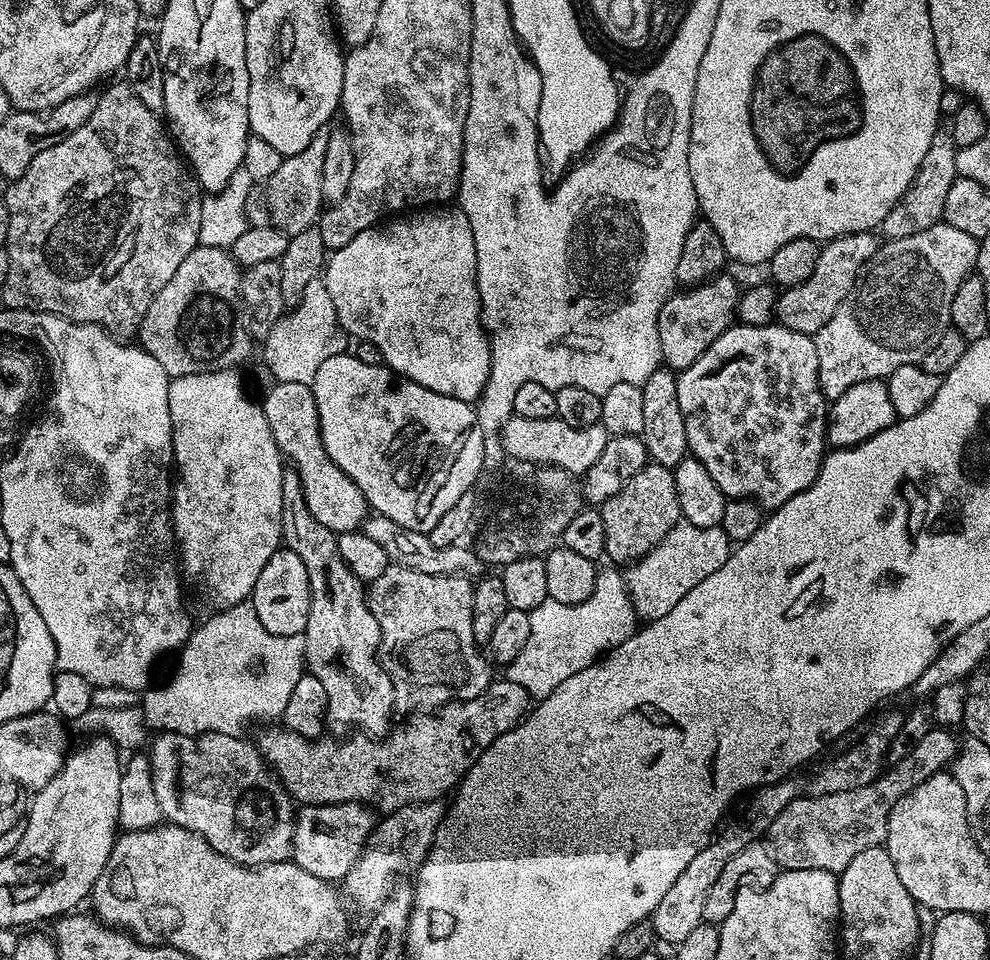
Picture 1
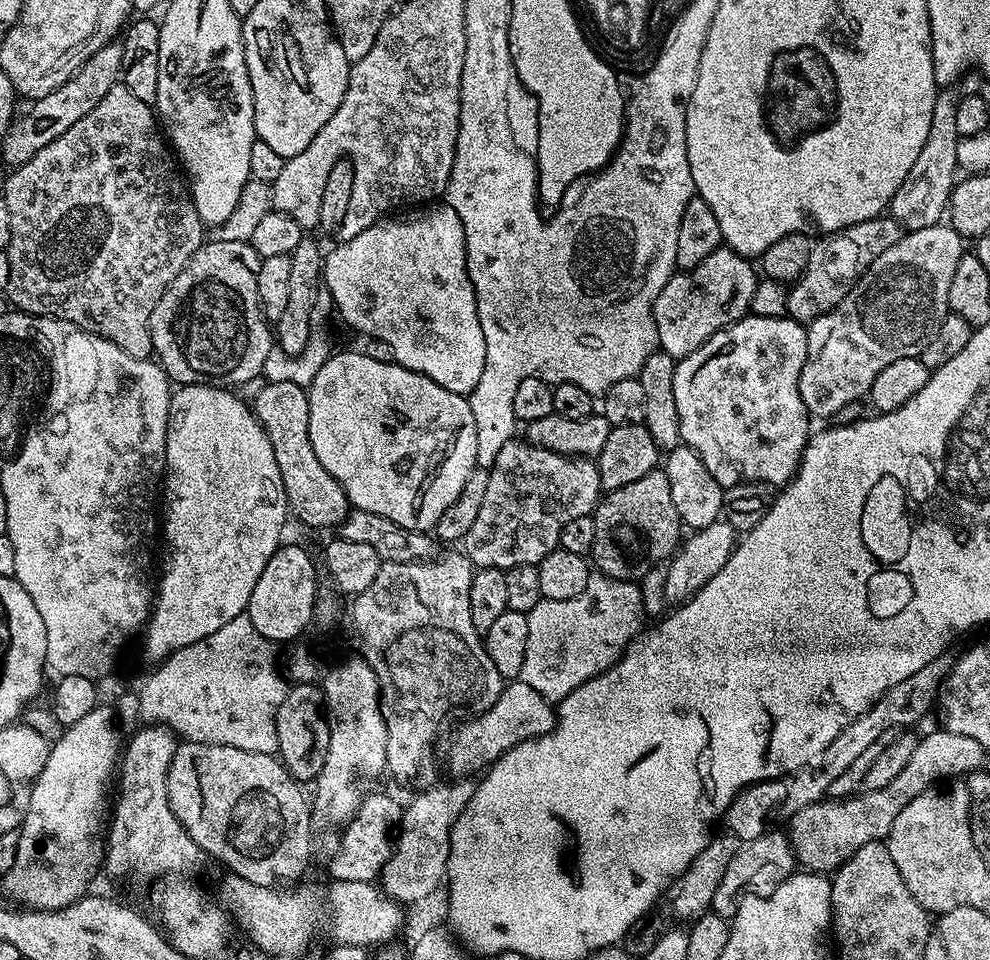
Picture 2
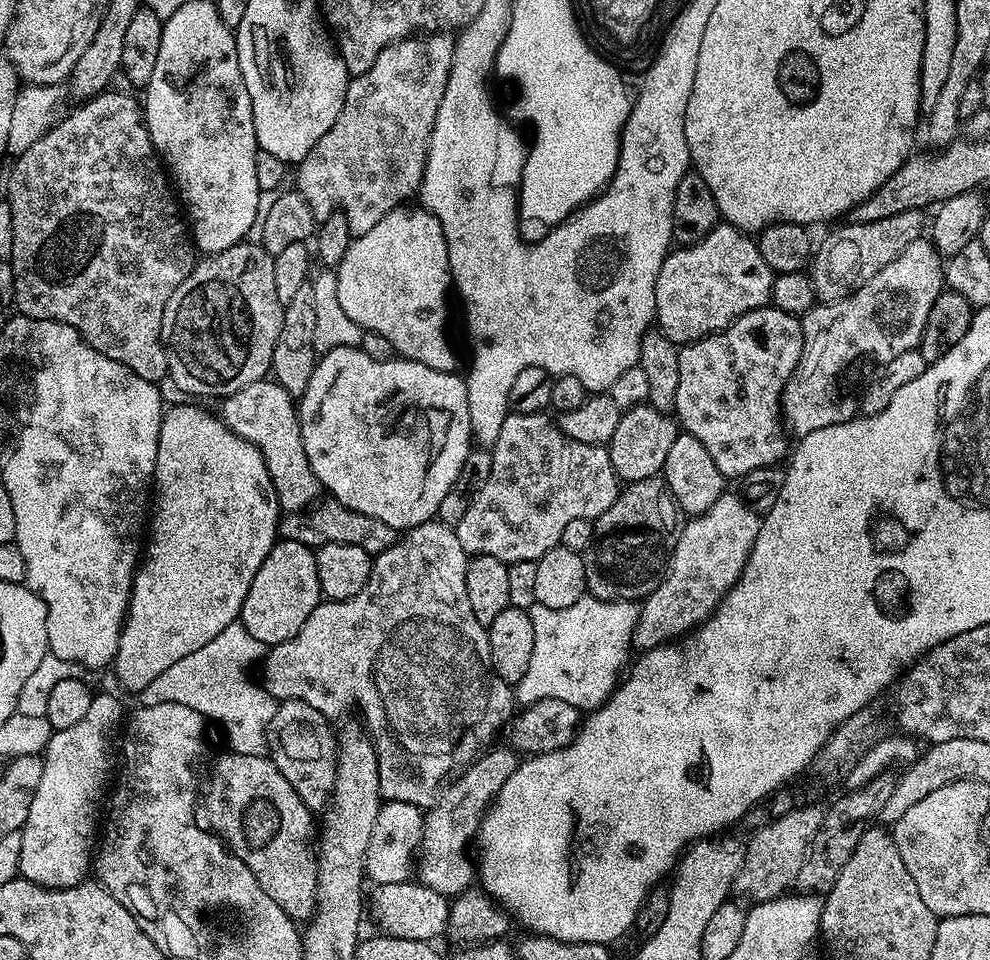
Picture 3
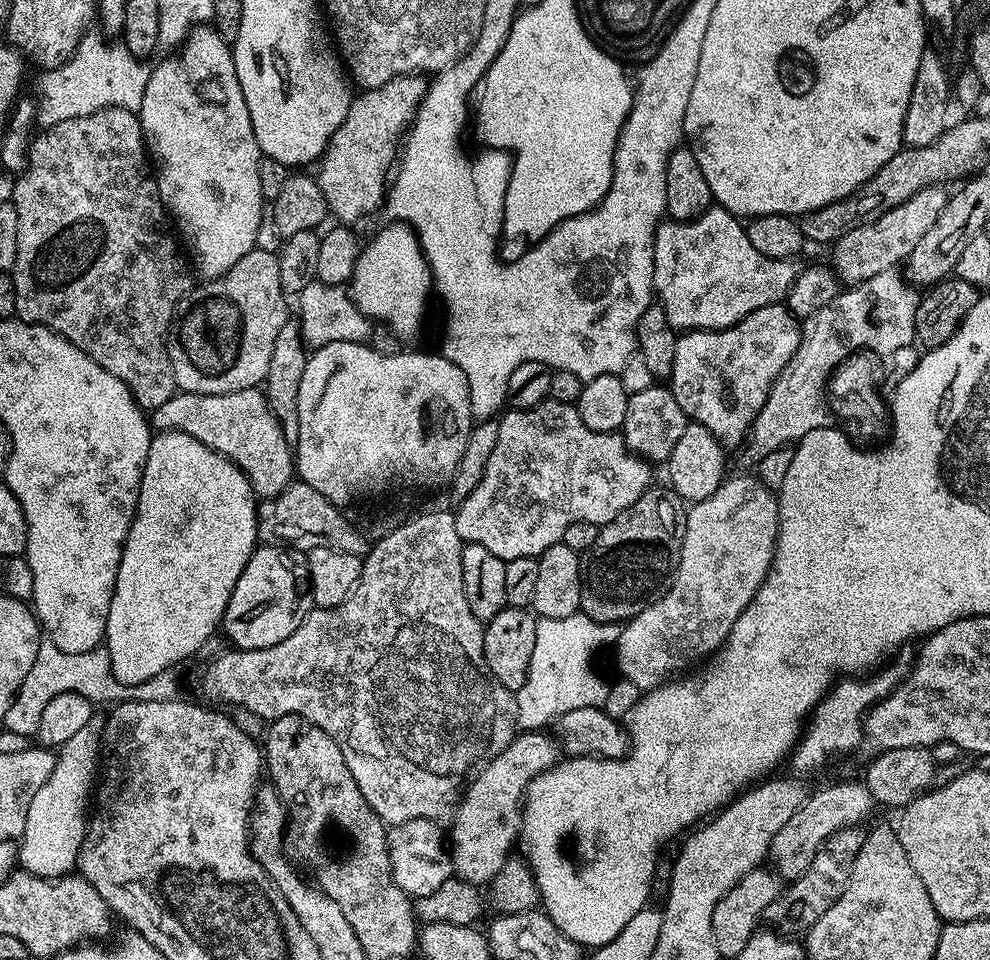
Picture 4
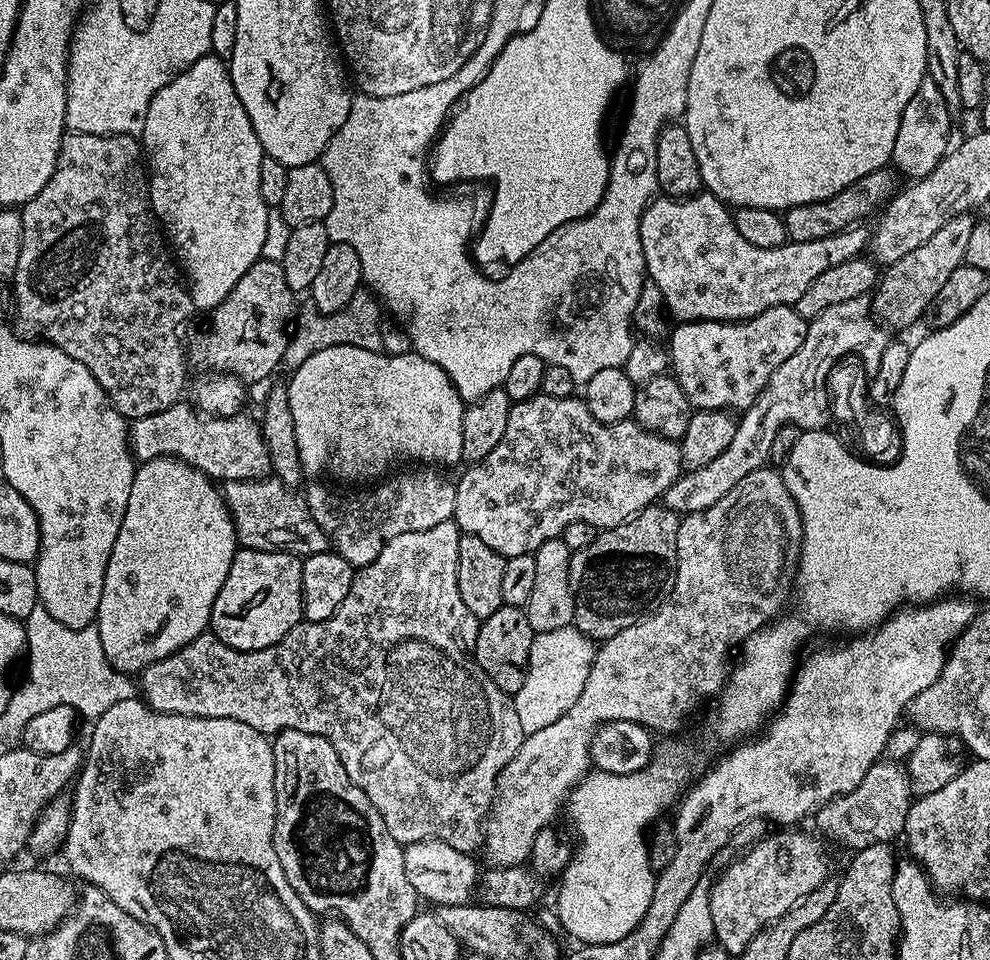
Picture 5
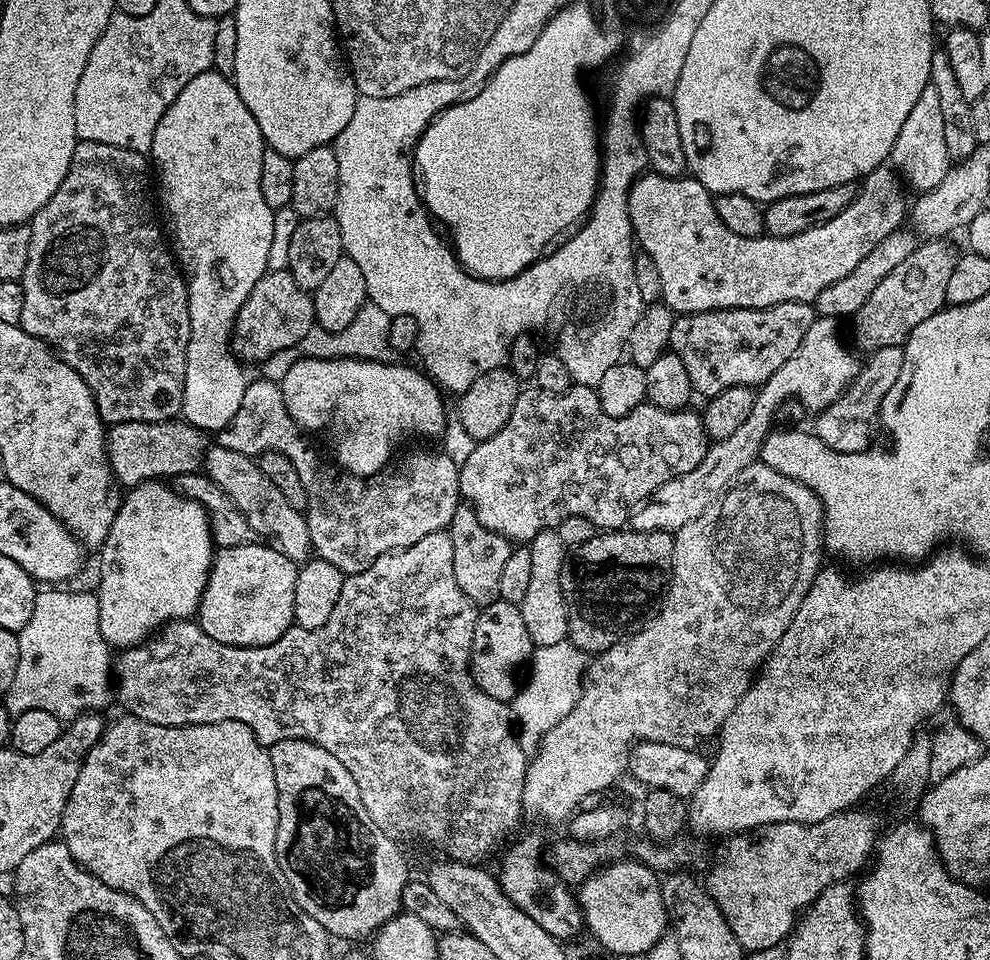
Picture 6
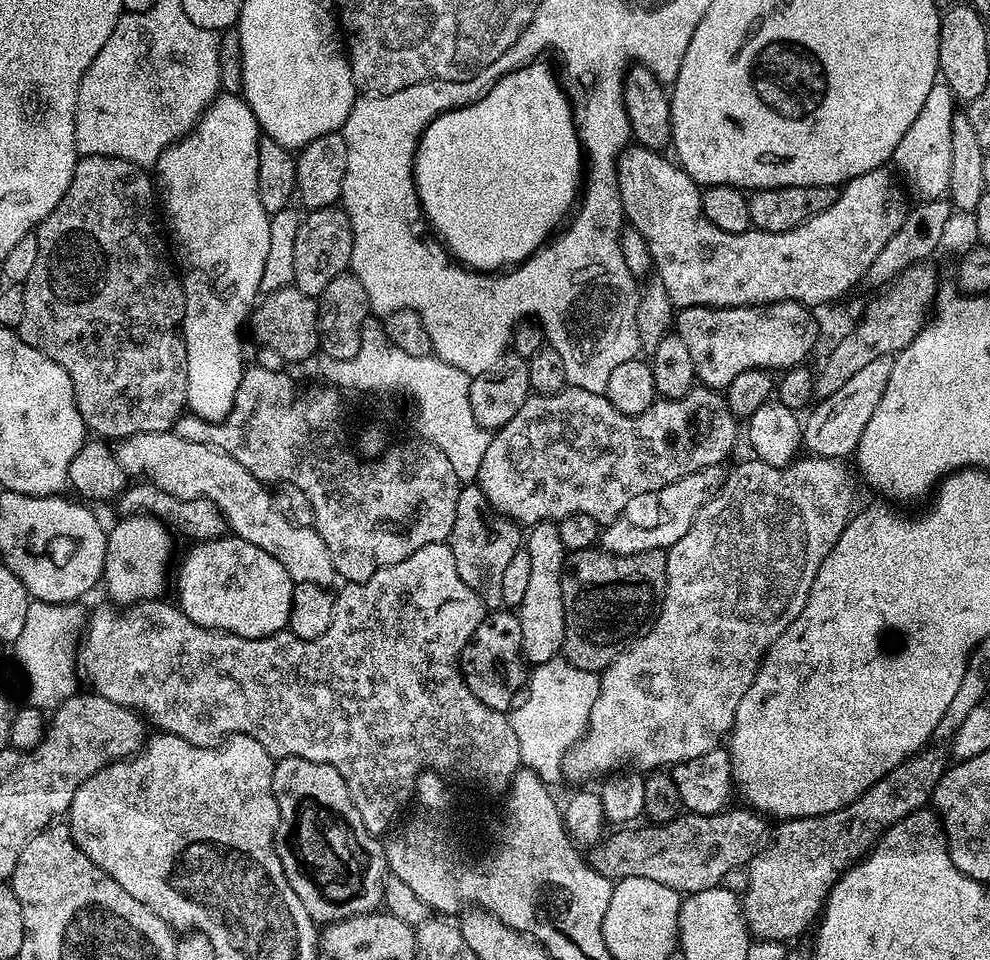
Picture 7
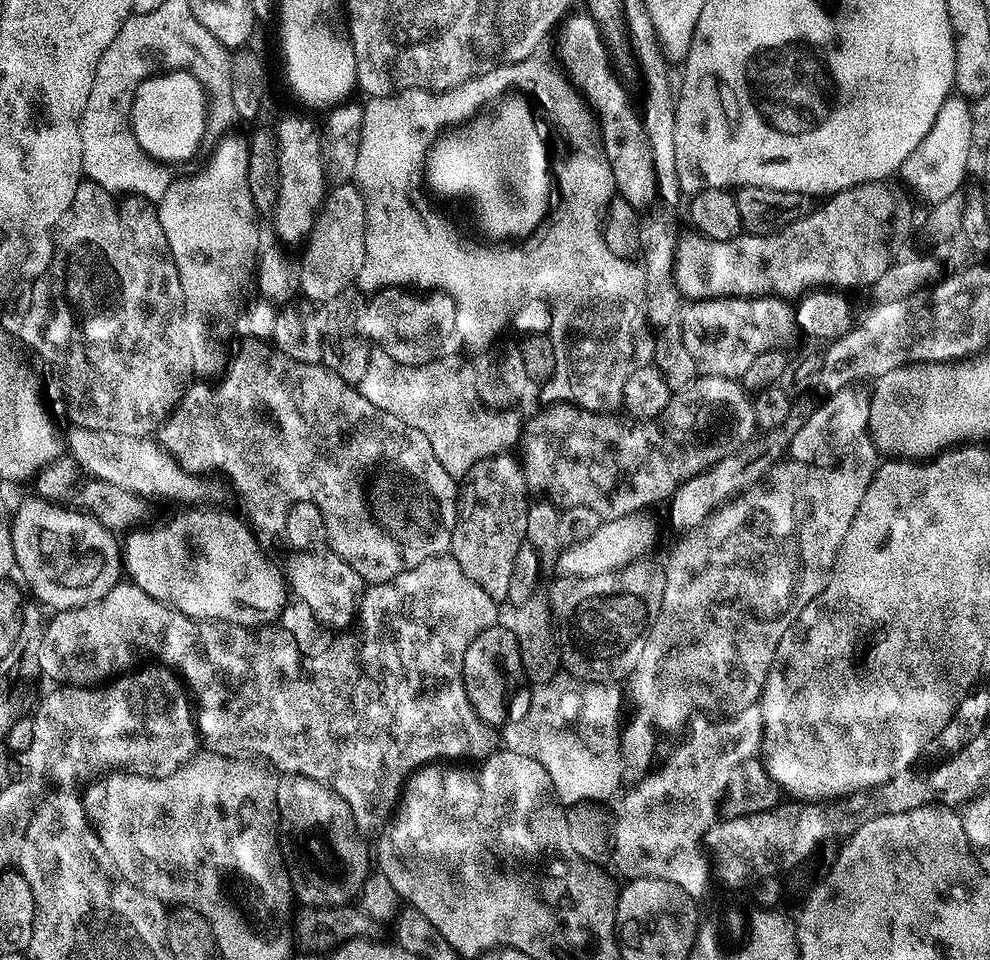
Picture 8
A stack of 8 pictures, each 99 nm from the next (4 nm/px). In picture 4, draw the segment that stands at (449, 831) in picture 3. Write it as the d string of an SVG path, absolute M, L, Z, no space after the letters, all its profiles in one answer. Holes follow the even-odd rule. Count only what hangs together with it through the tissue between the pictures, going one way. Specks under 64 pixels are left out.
M540 730L521 731L510 746L483 765L465 787L462 799L454 808L452 836L450 832L450 855L459 879L488 886L513 855L520 838L522 805L530 782L554 767L562 756L561 745L551 735L544 735L548 734Z

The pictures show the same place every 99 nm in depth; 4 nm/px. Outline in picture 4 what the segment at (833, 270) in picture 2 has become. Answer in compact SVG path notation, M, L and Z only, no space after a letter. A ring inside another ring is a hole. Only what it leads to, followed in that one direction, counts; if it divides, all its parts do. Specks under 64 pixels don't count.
M943 187L923 188L914 194L914 198L906 198L902 206L894 206L894 210L882 214L878 222L870 222L870 226L858 226L858 230L850 230L835 244L831 245L831 267L845 285L861 284L874 274L882 274L882 270L890 270L903 265L908 256L918 246L918 242L938 222L938 214L946 206L949 193Z

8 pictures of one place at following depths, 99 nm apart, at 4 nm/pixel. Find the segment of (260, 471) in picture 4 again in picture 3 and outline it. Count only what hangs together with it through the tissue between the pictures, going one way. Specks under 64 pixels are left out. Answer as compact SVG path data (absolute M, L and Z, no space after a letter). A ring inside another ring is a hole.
M265 378L250 382L250 386L242 386L242 390L223 397L221 404L224 405L218 410L218 416L223 424L262 454L276 497L285 513L305 511L321 499L320 483L314 470L310 470L306 446L302 446L298 404L286 389L275 380Z

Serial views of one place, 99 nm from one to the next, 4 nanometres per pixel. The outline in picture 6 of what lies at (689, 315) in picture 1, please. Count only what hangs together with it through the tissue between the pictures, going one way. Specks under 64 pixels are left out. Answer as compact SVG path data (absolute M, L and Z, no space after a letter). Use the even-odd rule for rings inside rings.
M891 167L875 168L870 175L859 181L856 199L830 222L802 230L790 238L778 238L767 234L758 238L741 238L734 234L718 218L718 210L713 193L702 186L702 182L691 175L660 176L657 172L637 176L628 195L628 213L632 223L632 235L639 251L650 254L658 265L658 274L662 278L660 291L662 303L673 313L713 312L727 308L769 308L782 302L802 302L812 304L826 290L826 286L844 278L896 228L906 220L906 200L902 181Z

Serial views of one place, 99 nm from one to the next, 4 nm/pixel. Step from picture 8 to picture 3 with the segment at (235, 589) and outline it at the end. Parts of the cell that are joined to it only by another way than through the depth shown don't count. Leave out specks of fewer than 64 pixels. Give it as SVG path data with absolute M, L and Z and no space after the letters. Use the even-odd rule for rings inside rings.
M277 539L266 562L258 566L250 590L246 590L246 602L242 602L238 620L258 642L266 646L292 640L302 622L322 603L316 554L308 545L297 540Z

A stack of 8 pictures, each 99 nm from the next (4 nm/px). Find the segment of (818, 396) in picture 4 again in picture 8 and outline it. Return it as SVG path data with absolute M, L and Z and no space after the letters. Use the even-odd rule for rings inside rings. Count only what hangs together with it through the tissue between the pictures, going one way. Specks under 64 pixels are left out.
M641 510L605 519L594 535L586 538L586 542L578 542L561 551L556 559L555 571L570 576L590 577L625 568L632 561L647 557L656 540L656 524L648 515L647 511Z

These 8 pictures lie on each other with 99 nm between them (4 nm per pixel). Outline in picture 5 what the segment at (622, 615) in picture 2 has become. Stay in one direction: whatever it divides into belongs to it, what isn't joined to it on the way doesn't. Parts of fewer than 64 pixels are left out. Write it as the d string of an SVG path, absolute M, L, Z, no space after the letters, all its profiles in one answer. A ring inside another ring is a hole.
M574 626L533 635L526 682L522 682L522 690L514 694L518 722L525 736L542 730L542 726L558 722L558 718L562 718L562 714L566 714L566 710L578 702L578 694L582 694L582 686L586 686L596 649L594 641L583 636Z

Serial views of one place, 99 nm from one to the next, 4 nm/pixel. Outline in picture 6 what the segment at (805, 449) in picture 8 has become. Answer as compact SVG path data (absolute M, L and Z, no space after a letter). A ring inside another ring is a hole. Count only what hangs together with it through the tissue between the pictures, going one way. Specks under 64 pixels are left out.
M882 346L878 351L871 353L868 360L860 368L860 373L849 379L844 392L833 404L821 410L815 417L816 428L814 434L822 442L836 446L839 445L840 435L851 424L860 424L863 420L875 421L880 415L880 407L884 400L893 395L898 374L902 374L902 362L904 361L904 349L901 346Z

